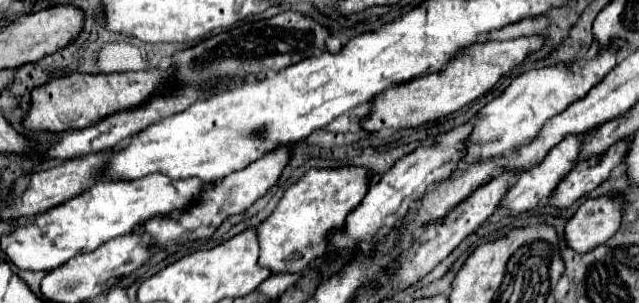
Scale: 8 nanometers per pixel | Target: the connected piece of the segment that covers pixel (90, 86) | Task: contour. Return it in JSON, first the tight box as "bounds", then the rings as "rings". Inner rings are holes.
{"bounds":[23,70,161,130],"rings":[[[161,70],[143,72],[121,72],[121,74],[71,74],[39,86],[31,92],[31,110],[23,124],[31,130],[81,130],[95,124],[99,118],[117,112],[121,108],[137,108],[143,98],[151,96],[159,88]]]}

